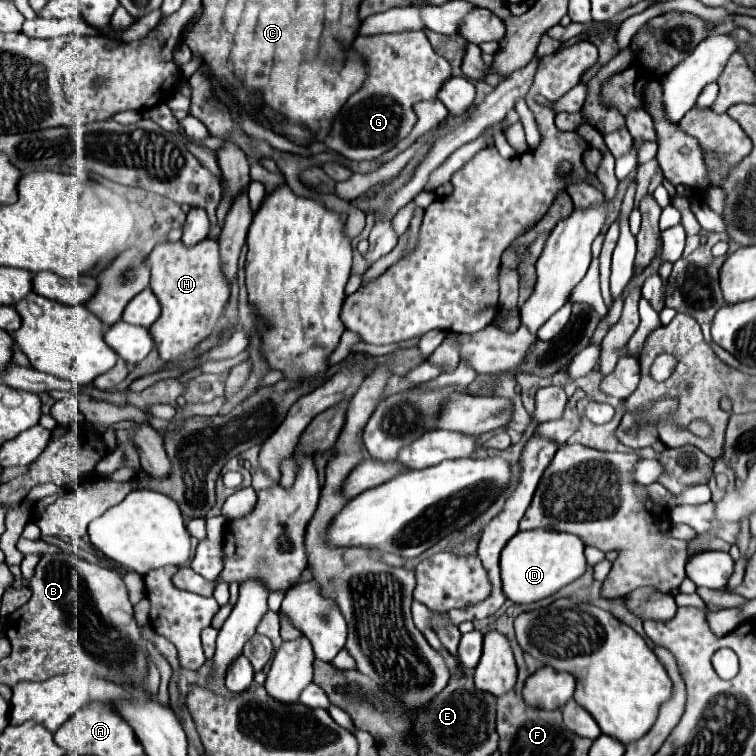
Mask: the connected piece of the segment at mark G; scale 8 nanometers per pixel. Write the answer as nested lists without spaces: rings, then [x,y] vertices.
[[[404,31],[404,33],[380,33],[380,35],[358,35],[354,45],[352,45],[360,55],[364,55],[368,59],[368,79],[362,85],[360,91],[356,91],[346,105],[342,107],[342,111],[336,115],[334,123],[332,123],[332,131],[330,137],[326,137],[326,145],[334,151],[338,151],[340,155],[352,159],[352,161],[370,161],[370,159],[378,159],[380,155],[384,155],[386,151],[394,149],[396,143],[400,143],[402,139],[406,139],[412,131],[412,127],[416,125],[418,117],[414,113],[414,103],[418,101],[426,101],[426,99],[436,99],[438,91],[442,89],[442,85],[452,77],[452,67],[450,63],[438,55],[428,37],[424,35],[424,31]]]

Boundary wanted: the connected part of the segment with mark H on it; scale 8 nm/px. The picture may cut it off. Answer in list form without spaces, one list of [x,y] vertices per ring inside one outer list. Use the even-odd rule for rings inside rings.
[[[162,239],[148,255],[148,265],[152,269],[150,289],[162,305],[162,315],[148,331],[162,361],[180,359],[218,329],[230,297],[230,287],[224,283],[218,257],[218,243],[212,239],[204,239],[190,249],[180,241],[170,243]]]

